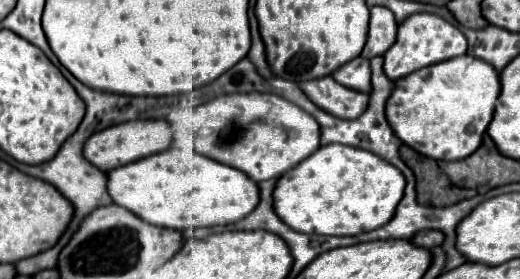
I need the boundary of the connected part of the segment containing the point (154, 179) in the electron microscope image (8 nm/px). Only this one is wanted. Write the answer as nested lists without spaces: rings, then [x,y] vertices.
[[[168,149],[112,169],[108,173],[108,193],[116,205],[126,207],[140,219],[180,231],[236,223],[260,201],[256,181],[194,149]]]

